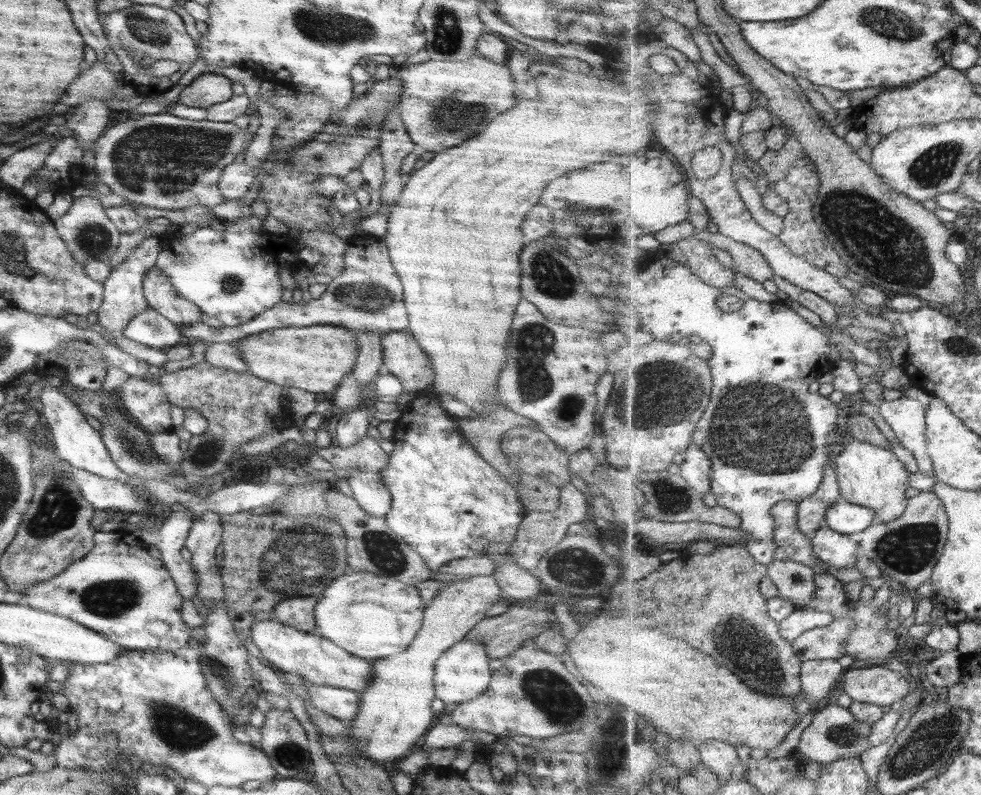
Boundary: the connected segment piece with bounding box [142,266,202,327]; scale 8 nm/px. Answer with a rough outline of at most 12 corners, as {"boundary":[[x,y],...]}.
{"boundary":[[153,266],[143,277],[147,307],[177,327],[200,320],[201,311],[172,289]]}

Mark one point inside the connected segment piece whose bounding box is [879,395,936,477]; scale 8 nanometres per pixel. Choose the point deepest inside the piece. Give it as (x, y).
(907, 417)

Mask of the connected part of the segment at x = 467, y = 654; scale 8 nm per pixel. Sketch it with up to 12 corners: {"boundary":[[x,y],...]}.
{"boundary":[[463,637],[443,651],[432,675],[448,710],[491,681],[485,645]]}

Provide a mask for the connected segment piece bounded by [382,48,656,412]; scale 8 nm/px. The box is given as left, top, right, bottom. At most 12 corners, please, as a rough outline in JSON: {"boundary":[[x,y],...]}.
{"boundary":[[509,49],[515,104],[383,234],[432,390],[497,396],[519,222],[653,142],[643,88]]}

